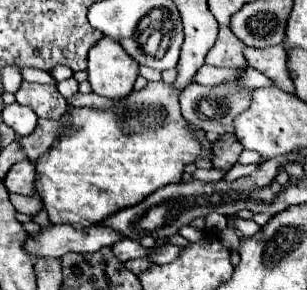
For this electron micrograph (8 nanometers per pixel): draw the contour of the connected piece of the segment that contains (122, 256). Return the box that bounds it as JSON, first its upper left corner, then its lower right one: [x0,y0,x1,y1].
[113,238,149,262]

